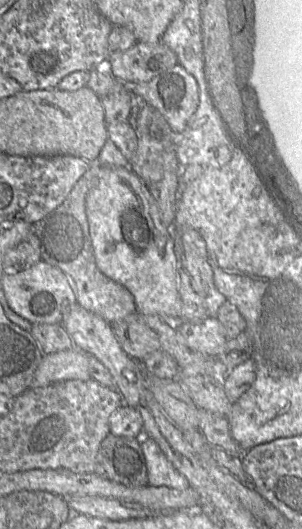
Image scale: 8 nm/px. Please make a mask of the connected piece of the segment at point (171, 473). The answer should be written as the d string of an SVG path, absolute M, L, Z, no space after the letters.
M144 435L140 441L146 460L148 485L174 489L190 488L188 480L168 460L154 439Z

